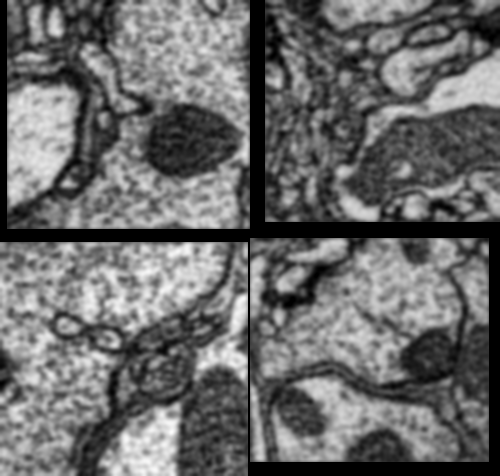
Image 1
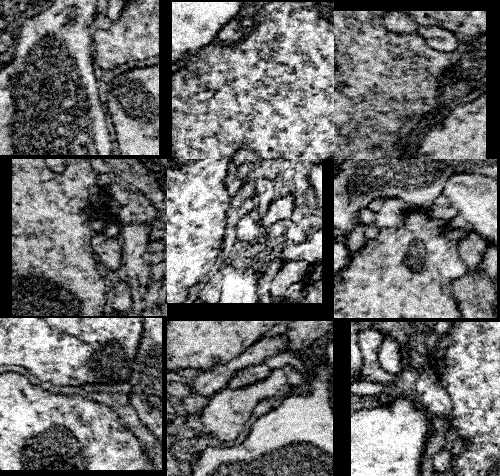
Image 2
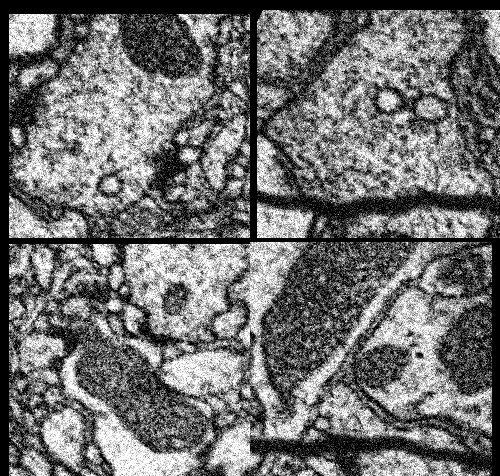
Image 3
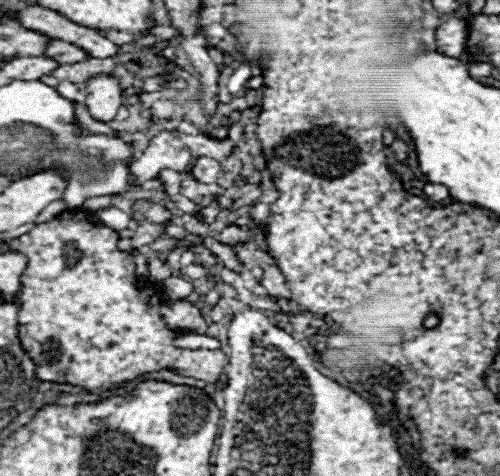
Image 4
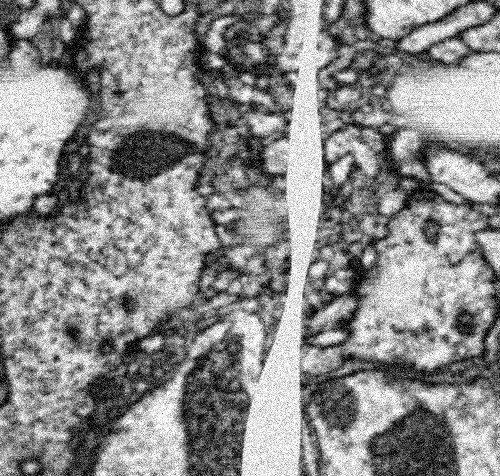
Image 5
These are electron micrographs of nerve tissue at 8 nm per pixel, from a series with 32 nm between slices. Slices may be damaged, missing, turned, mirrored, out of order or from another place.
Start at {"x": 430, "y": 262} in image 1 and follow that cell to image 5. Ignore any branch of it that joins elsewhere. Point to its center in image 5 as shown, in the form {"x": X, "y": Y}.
{"x": 434, "y": 291}

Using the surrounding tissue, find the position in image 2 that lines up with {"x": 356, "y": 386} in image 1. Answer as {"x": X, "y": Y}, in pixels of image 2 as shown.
{"x": 34, "y": 387}

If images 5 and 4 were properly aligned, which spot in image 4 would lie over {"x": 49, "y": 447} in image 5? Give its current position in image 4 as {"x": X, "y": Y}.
{"x": 439, "y": 433}

